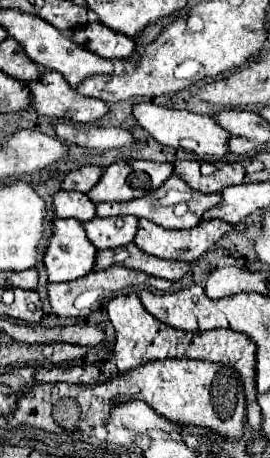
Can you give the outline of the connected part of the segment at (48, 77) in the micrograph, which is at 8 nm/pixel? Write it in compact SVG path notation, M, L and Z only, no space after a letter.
M43 71L41 81L27 83L27 87L33 93L33 109L39 115L87 125L101 121L103 115L109 113L109 107L103 101L77 93L63 81L63 75L55 71Z

